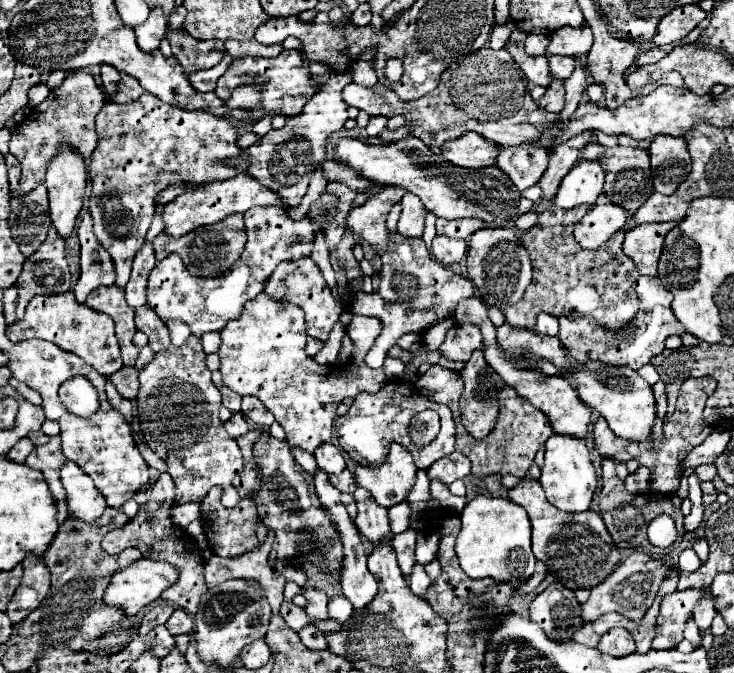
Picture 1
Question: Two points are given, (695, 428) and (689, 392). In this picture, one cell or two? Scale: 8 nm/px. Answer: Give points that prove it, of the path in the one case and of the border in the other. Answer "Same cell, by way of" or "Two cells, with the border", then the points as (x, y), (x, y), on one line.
Same cell, by way of (695, 411)

